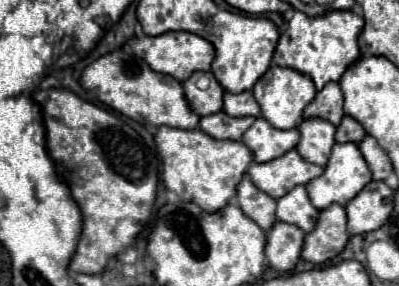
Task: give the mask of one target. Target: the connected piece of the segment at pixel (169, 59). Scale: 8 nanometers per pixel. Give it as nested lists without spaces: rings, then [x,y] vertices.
[[[164,32],[160,36],[146,36],[146,34],[132,36],[128,38],[126,44],[134,50],[134,54],[146,60],[154,72],[170,74],[180,82],[184,82],[196,70],[210,70],[210,62],[214,58],[214,46],[192,32]]]

